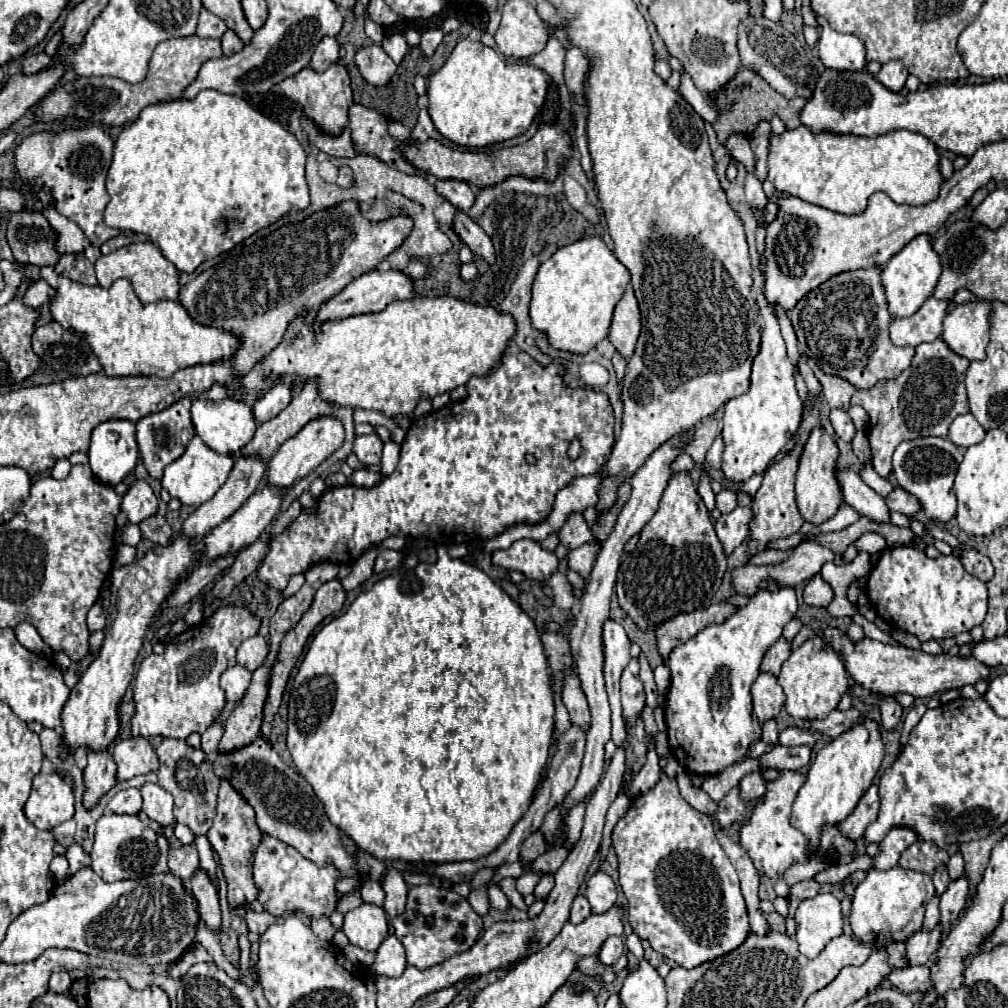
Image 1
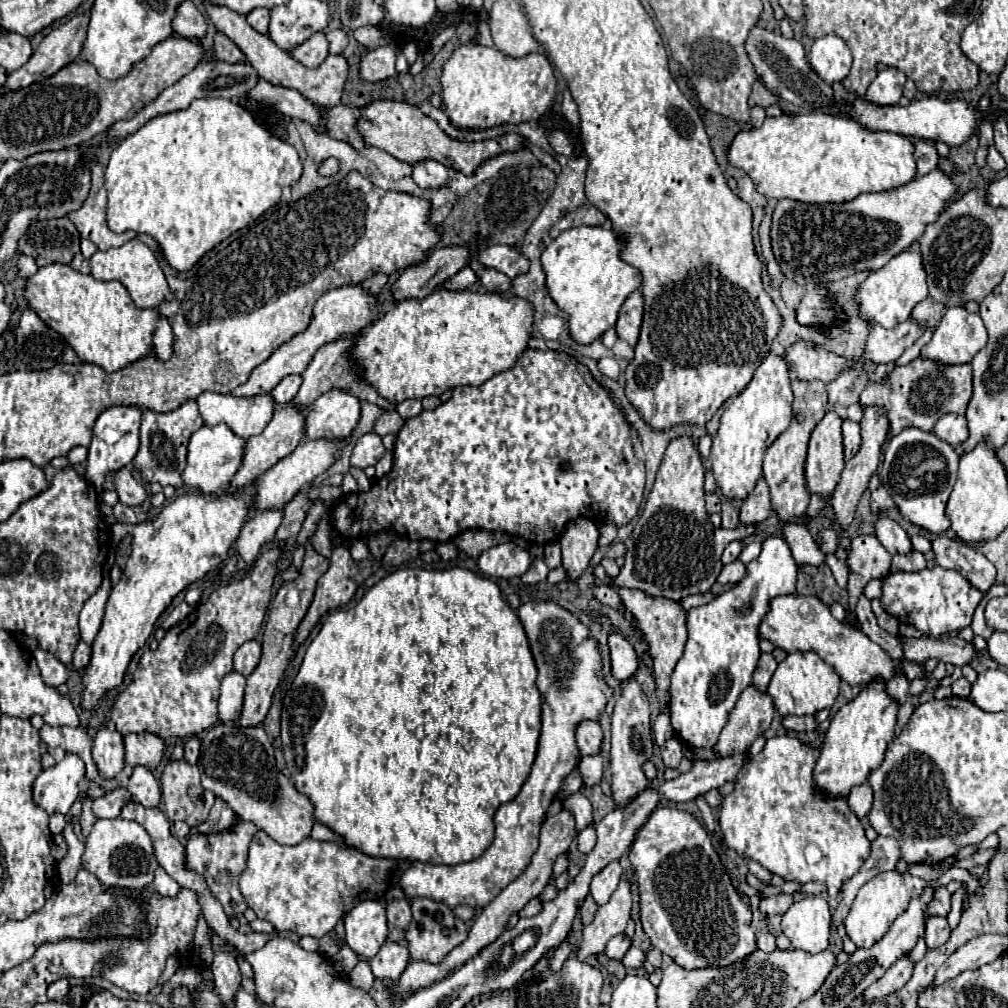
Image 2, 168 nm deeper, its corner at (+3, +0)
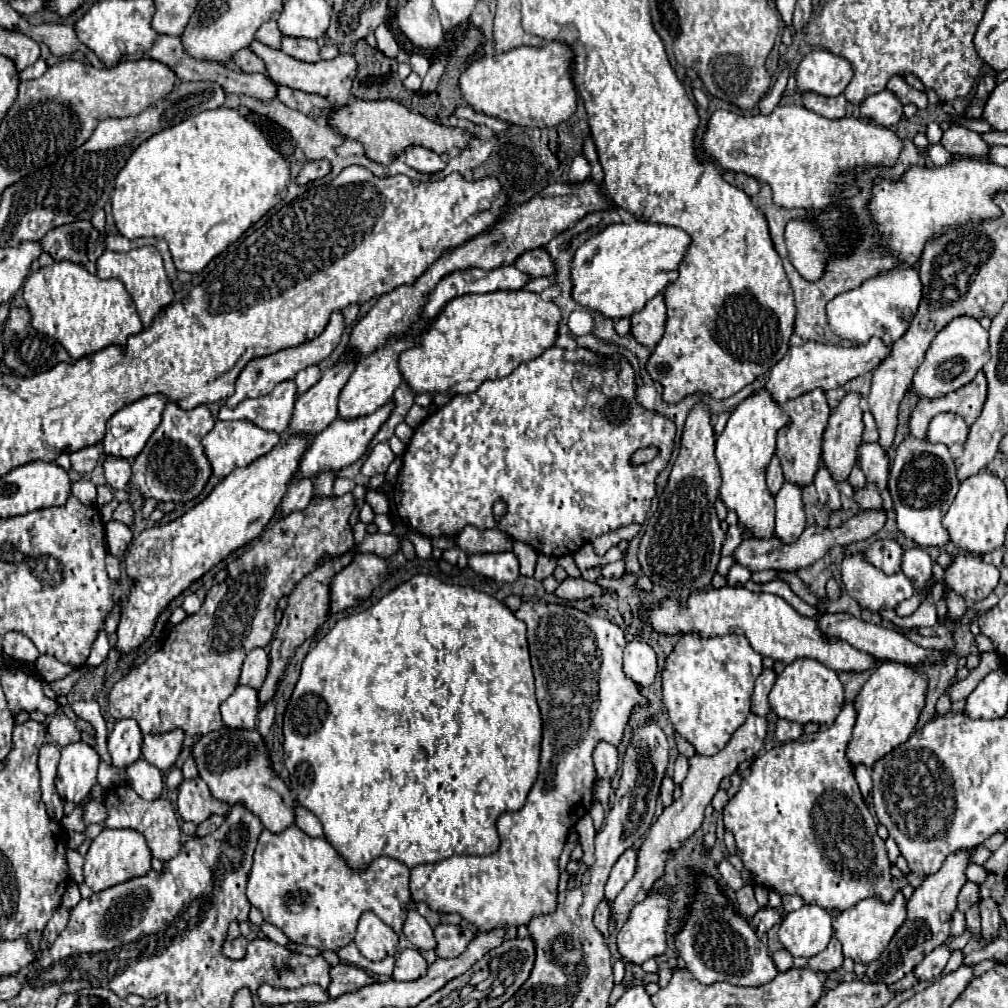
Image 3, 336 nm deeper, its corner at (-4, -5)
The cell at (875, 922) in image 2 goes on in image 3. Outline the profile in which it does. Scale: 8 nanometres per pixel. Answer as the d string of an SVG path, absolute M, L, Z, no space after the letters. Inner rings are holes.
M896 893L890 905L878 899L864 899L852 909L842 911L832 919L832 929L834 929L834 937L842 943L844 957L850 957L854 963L868 965L876 961L880 953L888 947L892 935L896 933L896 929L902 925L904 919L906 919L906 899L902 893Z

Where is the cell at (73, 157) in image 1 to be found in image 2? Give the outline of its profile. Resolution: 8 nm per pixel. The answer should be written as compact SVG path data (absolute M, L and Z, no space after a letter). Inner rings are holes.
M97 160L87 162L87 168L91 170L91 190L87 200L79 210L73 210L67 214L67 218L75 224L79 234L83 238L89 238L99 250L109 250L113 246L123 246L127 240L135 236L123 236L109 230L105 220L105 208L107 208L107 192L103 188L103 164Z

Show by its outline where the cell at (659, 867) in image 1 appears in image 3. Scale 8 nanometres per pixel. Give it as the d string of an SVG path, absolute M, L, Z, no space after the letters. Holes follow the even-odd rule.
M700 877L700 891L686 917L686 927L676 935L676 949L686 961L686 969L704 985L726 981L738 987L760 987L778 975L766 945L760 943L748 921L734 911L712 877Z

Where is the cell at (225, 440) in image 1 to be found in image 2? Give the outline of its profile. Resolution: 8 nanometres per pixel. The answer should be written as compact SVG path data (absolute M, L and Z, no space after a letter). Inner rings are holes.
M203 392L197 398L199 414L205 426L225 424L233 434L247 440L261 434L273 416L275 402L269 394L237 398L231 394Z

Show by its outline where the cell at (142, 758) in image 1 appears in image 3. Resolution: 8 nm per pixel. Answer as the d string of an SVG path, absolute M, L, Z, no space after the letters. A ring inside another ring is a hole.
M182 729L144 735L142 759L146 759L150 765L158 767L160 771L168 771L170 767L174 767L178 755L180 755L184 737L186 735Z

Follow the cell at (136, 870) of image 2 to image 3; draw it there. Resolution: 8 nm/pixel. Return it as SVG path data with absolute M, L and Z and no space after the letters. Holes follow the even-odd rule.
M102 829L102 833L92 839L90 849L84 857L84 883L92 891L104 891L116 883L128 881L130 877L140 877L150 871L150 847L142 833L132 829Z

